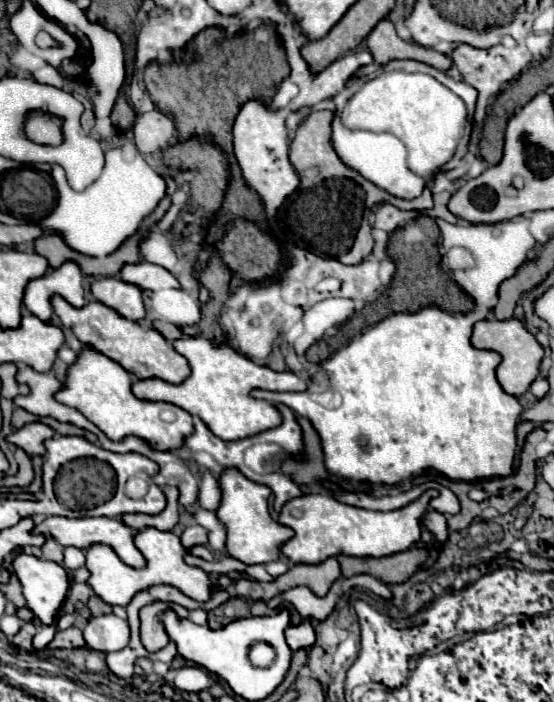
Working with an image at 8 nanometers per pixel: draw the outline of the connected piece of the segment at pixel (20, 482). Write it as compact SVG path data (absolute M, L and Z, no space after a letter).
M21 464L19 466L19 472L15 476L9 476L7 478L7 484L5 486L29 486L33 480L33 468L31 464Z

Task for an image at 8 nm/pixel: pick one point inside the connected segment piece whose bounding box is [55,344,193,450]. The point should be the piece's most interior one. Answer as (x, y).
(100, 389)

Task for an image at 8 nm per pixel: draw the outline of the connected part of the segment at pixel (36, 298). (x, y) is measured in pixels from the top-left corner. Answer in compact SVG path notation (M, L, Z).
M65 262L63 266L49 270L45 276L29 280L25 288L25 306L31 314L41 320L51 320L51 296L63 296L71 306L81 308L85 304L83 298L83 272L75 262Z

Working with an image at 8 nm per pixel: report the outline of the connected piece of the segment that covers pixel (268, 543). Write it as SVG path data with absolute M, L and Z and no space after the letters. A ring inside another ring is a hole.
M227 468L227 472L219 474L219 488L221 502L215 514L227 528L227 552L243 564L267 564L279 560L279 548L293 536L293 530L271 518L267 504L271 490L265 484L247 480L241 472L235 472L235 468Z

